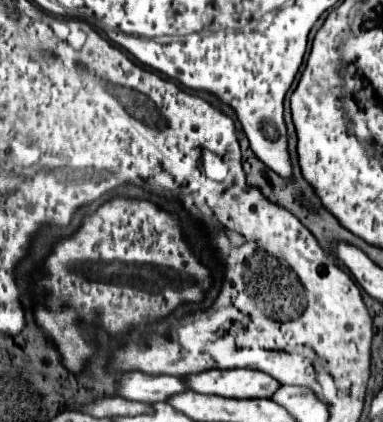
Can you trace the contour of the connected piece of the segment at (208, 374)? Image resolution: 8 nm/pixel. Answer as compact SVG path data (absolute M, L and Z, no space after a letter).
M212 369L184 379L188 381L188 387L196 393L236 399L272 397L280 387L280 381L256 369Z

